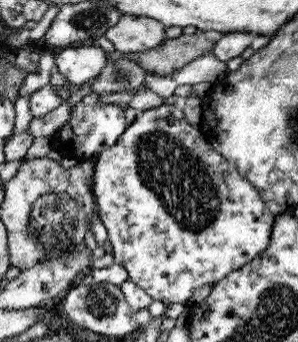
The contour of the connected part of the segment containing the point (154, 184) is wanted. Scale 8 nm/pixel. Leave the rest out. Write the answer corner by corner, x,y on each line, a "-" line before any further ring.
163,104
160,107
144,111
118,138
112,147
108,147
98,154
98,159
93,160
94,185
92,195
100,209
100,218
105,225
108,237
112,244
115,264
126,268
128,279
136,285
143,287
148,295
156,301
167,300
171,303
189,303
192,293
203,285
214,285
220,279
224,279
232,271
242,269
248,263
253,262
270,245
270,235
274,225
275,215
268,211
260,193
254,186
244,179
237,169
230,165
217,151
211,148
203,133
192,127
185,119
183,111
177,109
174,104

